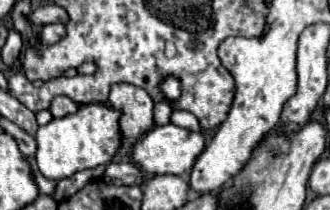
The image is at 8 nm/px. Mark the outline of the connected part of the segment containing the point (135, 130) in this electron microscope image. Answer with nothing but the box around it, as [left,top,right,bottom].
[108,84,154,162]

